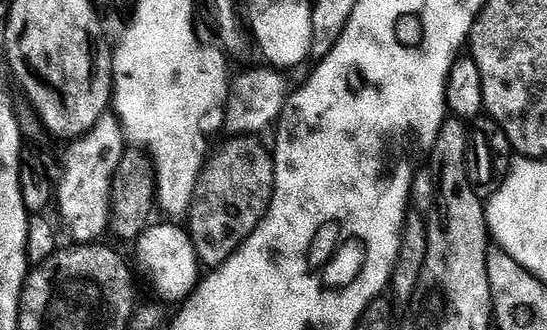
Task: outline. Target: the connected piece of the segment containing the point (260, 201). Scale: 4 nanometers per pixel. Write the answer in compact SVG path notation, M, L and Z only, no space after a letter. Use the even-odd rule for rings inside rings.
M233 136L229 143L208 159L197 184L196 196L187 213L187 231L194 244L194 250L202 267L216 268L232 258L245 241L253 235L265 219L265 213L275 192L275 168L270 147L264 146L257 136Z

